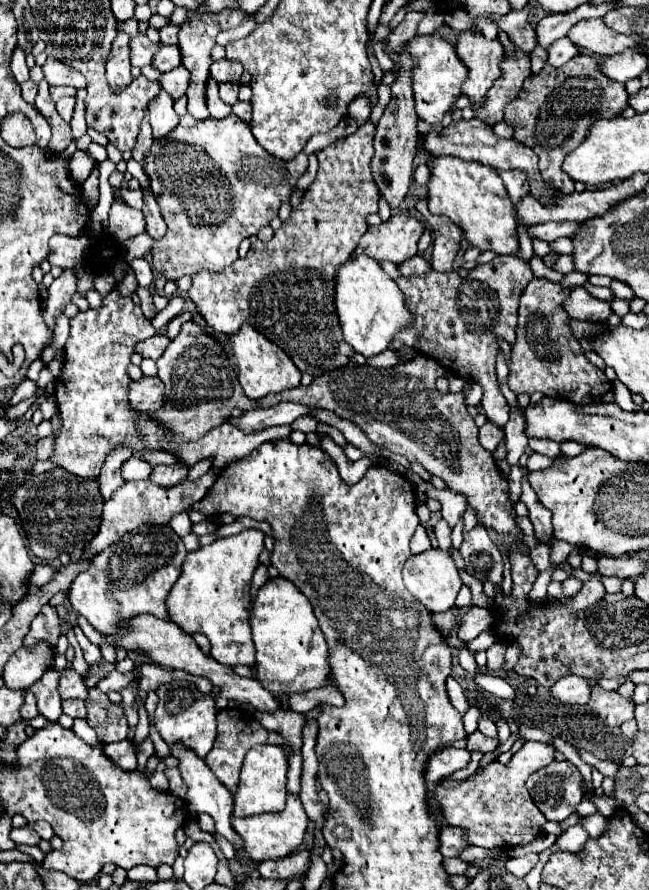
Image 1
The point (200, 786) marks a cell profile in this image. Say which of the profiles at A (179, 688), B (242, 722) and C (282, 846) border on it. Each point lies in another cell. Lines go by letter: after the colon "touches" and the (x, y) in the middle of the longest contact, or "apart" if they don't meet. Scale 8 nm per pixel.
A: touches (189, 749)
B: touches (216, 776)
C: touches (242, 840)

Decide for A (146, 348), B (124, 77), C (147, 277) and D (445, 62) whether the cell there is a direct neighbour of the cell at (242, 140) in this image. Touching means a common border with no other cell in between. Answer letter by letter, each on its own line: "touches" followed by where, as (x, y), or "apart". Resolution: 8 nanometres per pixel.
A: apart
B: apart
C: touches (153, 269)
D: apart

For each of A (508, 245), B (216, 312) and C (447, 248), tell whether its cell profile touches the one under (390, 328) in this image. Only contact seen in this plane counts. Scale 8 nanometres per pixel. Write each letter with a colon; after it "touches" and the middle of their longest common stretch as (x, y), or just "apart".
A: apart
B: touches (335, 308)
C: apart

